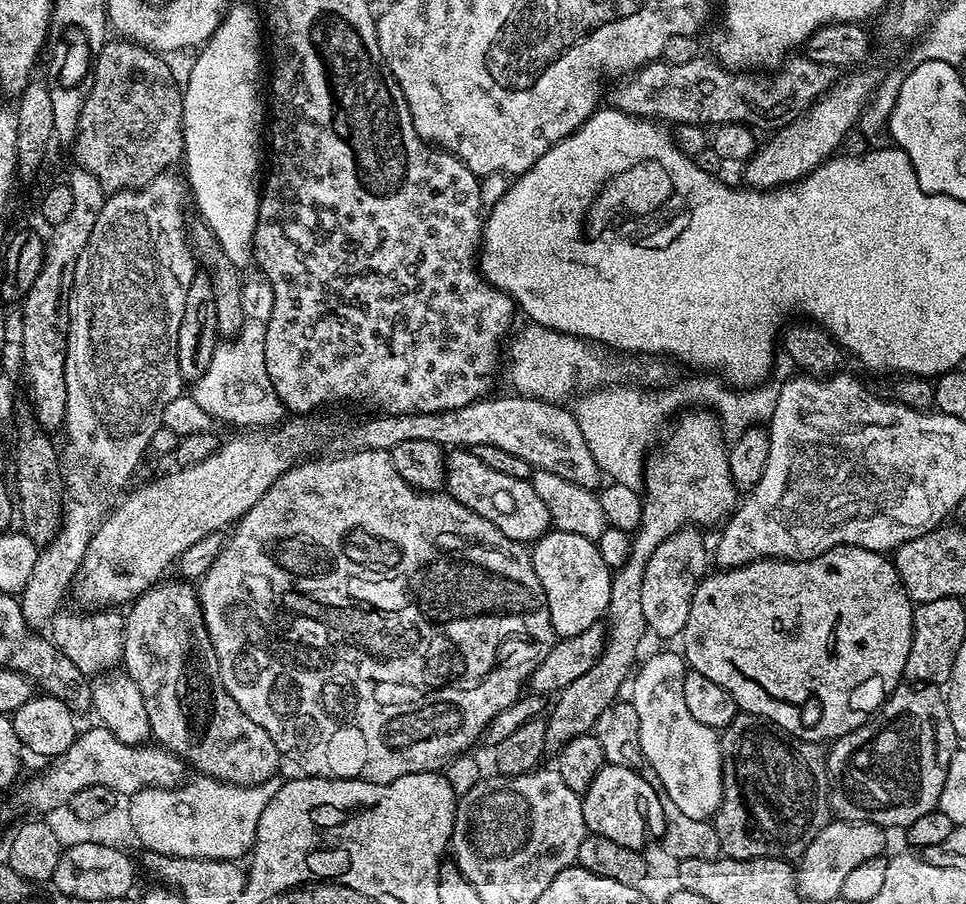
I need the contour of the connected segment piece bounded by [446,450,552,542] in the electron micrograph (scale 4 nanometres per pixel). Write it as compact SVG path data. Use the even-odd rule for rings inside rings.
M456 450L447 457L447 495L453 496L462 506L474 510L486 522L498 526L502 534L511 540L535 542L549 531L552 519L550 510L546 510L542 498L534 494L534 486L526 480L510 478L510 474L502 474L486 462L482 462L470 450ZM452 455L452 456L451 456Z

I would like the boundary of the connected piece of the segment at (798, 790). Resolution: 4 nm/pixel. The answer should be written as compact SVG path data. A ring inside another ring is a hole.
M740 712L730 722L730 726L719 733L720 753L724 763L724 793L720 809L716 811L714 823L721 853L730 860L753 860L754 858L778 858L789 862L804 855L804 851L818 838L818 834L830 823L830 805L828 802L828 762L826 752L819 743L811 740L797 740L788 732L782 731L775 724L769 724L760 716L751 716L749 712Z

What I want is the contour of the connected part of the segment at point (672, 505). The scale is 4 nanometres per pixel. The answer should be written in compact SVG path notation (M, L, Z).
M688 410L677 415L671 425L672 433L665 438L664 445L662 440L659 447L645 459L642 520L632 536L632 549L626 566L615 569L612 578L606 613L610 631L604 649L598 662L594 662L594 666L590 666L582 678L574 678L574 682L570 682L570 686L563 688L555 697L556 705L553 708L551 705L546 716L545 749L559 750L566 742L589 735L595 729L598 714L617 703L619 696L616 695L620 687L623 684L625 687L626 681L633 675L638 664L636 651L640 648L640 639L646 636L640 591L650 554L654 554L654 550L666 542L666 538L681 531L682 526L719 525L738 507L738 493L730 478L728 448L720 441L721 429L717 421L707 414L704 410Z

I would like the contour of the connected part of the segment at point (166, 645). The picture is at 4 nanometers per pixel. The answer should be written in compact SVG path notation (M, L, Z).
M177 582L178 584L157 583L155 586L137 596L134 603L127 609L126 619L124 621L124 658L122 661L123 671L128 673L129 678L138 686L138 690L142 690L142 702L146 702L146 714L150 718L150 726L152 727L152 735L155 743L159 747L167 748L175 756L179 756L185 765L197 768L195 771L202 776L211 776L214 780L221 780L227 784L237 784L238 786L254 786L261 784L267 780L273 779L277 775L276 771L280 768L280 760L282 761L282 753L278 750L278 746L270 738L270 734L266 734L266 730L262 726L258 726L258 722L254 722L245 714L238 706L238 702L234 702L234 698L230 698L230 694L222 686L220 681L220 667L216 664L216 655L212 649L212 643L208 638L208 631L204 626L204 616L200 610L200 597L197 589L188 582Z

